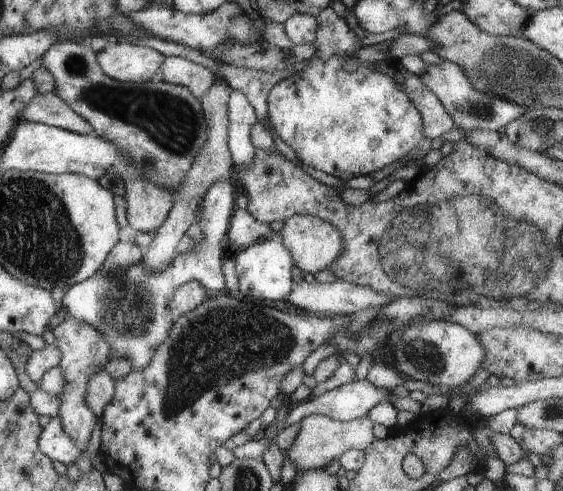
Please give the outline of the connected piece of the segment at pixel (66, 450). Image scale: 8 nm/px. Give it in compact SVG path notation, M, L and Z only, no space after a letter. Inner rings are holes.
M57 415L44 428L44 432L39 440L39 449L45 455L69 465L75 463L81 455L81 451L74 445L72 438L63 430L62 418Z

